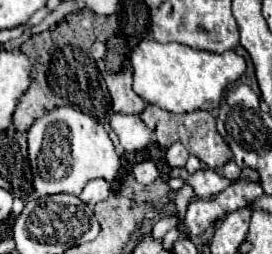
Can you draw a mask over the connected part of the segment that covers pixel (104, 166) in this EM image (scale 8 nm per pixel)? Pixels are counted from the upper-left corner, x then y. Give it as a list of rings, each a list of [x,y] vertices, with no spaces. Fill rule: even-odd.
[[[58,107],[38,119],[28,131],[30,167],[34,173],[34,191],[38,195],[72,193],[80,195],[88,181],[106,179],[112,183],[120,171],[120,157],[104,127],[72,107]]]

